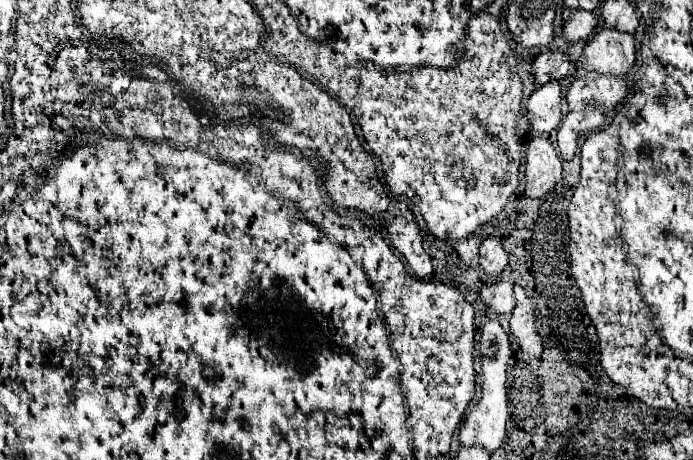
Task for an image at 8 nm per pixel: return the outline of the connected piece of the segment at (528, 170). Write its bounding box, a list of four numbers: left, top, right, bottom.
[524,137,562,197]

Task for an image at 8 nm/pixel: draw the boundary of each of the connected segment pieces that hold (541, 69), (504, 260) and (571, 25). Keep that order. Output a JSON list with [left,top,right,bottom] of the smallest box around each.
[[530,51,576,85],[480,239,508,275],[562,9,598,43]]

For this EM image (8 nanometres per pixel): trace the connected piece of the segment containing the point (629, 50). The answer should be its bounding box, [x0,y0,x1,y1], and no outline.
[580,29,636,77]

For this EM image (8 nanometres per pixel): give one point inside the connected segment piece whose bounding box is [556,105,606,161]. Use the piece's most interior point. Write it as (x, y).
(578, 124)

